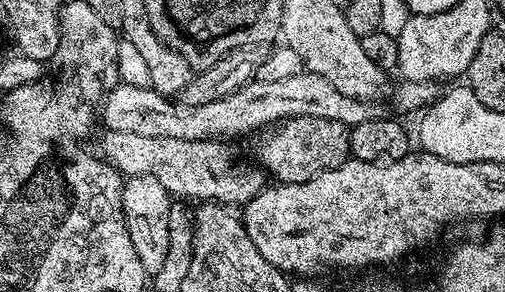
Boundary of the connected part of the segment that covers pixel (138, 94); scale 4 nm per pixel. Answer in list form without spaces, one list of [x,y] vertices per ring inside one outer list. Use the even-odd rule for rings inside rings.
[[[307,69],[299,76],[287,80],[254,80],[243,84],[231,96],[223,100],[211,100],[211,104],[188,106],[180,100],[160,94],[148,85],[132,86],[122,81],[108,91],[105,102],[106,131],[135,132],[135,136],[167,136],[171,140],[229,140],[239,134],[247,134],[260,126],[272,127],[286,118],[295,116],[319,116],[322,120],[339,120],[339,124],[355,127],[363,120],[374,117],[368,101],[345,96],[329,80]]]

